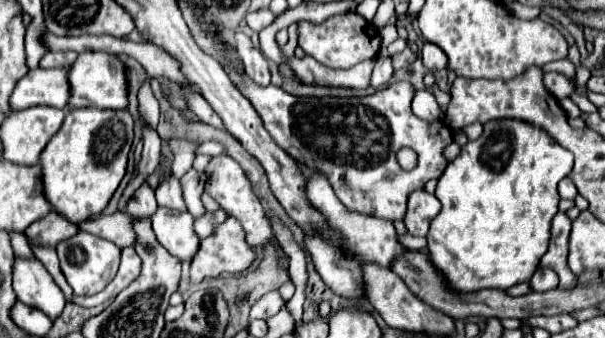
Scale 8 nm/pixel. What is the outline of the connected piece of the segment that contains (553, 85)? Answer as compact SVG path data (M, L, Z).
M547 72L543 76L543 84L557 98L567 98L567 96L571 96L575 92L573 80L563 76L563 74L559 74L559 72Z

